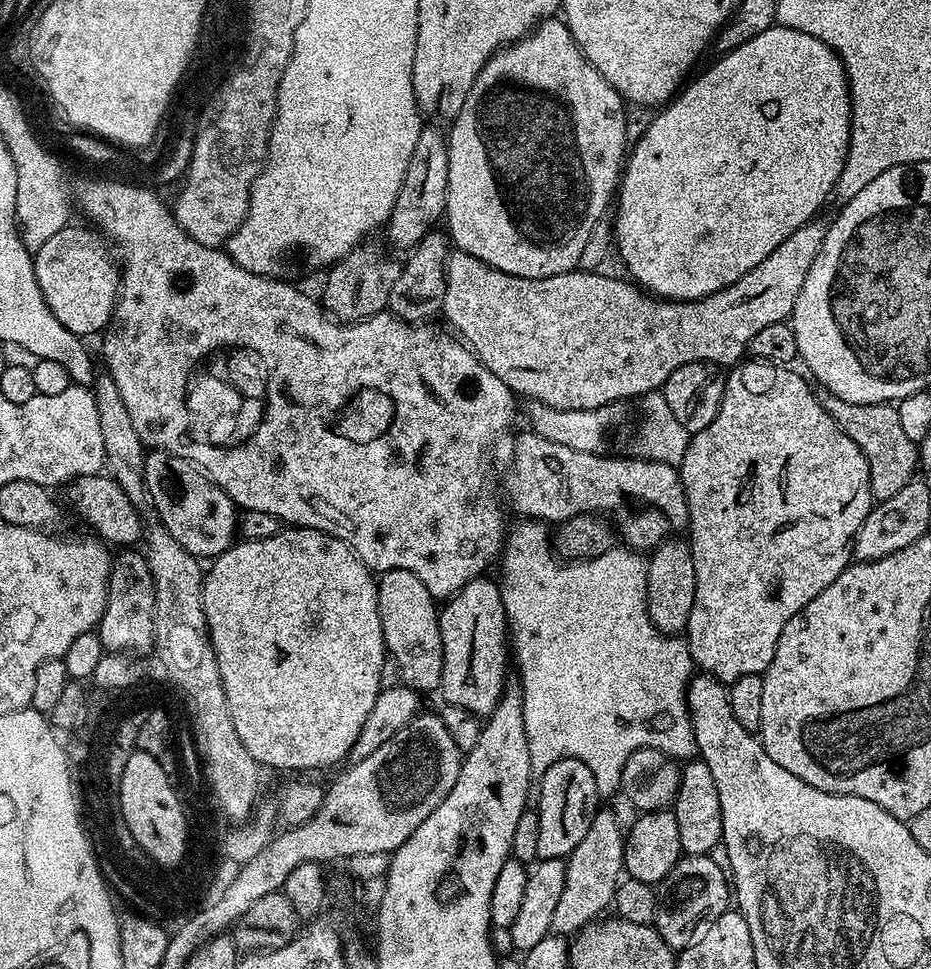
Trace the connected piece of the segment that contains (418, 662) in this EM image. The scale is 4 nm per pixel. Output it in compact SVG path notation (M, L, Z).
M389 568L383 573L384 577L379 577L376 585L378 594L378 614L382 622L382 634L384 635L384 647L387 655L396 659L396 664L400 667L400 676L405 685L415 688L417 693L435 693L440 686L442 678L442 630L440 629L440 614L438 611L438 601L422 586L419 578L414 578L410 570L401 568Z

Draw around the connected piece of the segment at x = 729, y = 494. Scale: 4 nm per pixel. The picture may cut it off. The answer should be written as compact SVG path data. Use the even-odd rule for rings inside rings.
M748 358L735 365L724 381L722 402L718 406L718 414L714 414L714 422L710 422L706 430L691 433L686 454L678 465L680 481L688 503L686 532L692 535L690 547L696 579L694 606L690 610L686 629L688 649L693 665L701 673L713 676L725 686L730 686L738 678L759 676L768 669L786 622L790 622L790 618L802 612L810 602L814 602L814 598L818 598L818 594L822 594L822 590L826 590L826 586L830 586L830 582L834 582L834 578L838 578L838 574L842 574L842 570L846 570L853 563L852 541L856 539L862 522L866 522L874 507L870 490L870 466L866 462L866 454L862 454L862 450L858 450L858 442L854 442L854 438L847 436L838 426L838 422L830 418L821 397L812 393L813 385L807 379L804 381L794 368L759 358Z

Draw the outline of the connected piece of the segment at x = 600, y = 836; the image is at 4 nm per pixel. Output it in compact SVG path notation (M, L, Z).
M597 811L596 817L590 822L590 830L586 830L582 842L574 846L571 856L566 860L566 886L562 890L562 899L558 901L558 906L554 910L554 922L552 923L552 932L555 935L565 938L593 923L604 911L613 907L616 898L616 888L619 886L624 872L624 837L625 829L620 829L620 824L616 821L616 816L612 812Z

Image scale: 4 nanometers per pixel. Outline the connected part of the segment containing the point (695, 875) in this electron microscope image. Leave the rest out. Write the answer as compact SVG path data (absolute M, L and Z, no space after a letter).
M711 855L685 856L655 885L656 933L673 950L690 947L706 929L730 908L730 880L725 869Z

